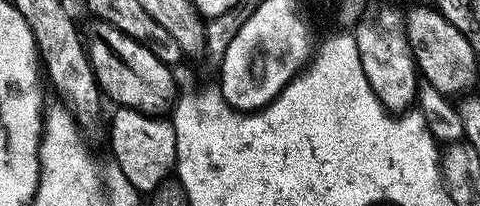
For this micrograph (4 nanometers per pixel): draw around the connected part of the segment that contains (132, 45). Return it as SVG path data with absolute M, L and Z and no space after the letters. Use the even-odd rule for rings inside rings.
M104 21L96 24L93 36L88 36L87 50L89 63L97 78L97 84L106 96L114 99L114 104L144 111L147 115L160 116L174 106L179 94L179 83L173 80L170 64L159 61L151 49L139 41L127 37L119 29Z

